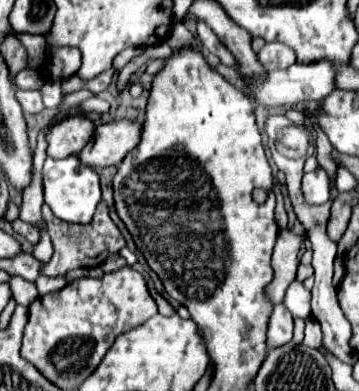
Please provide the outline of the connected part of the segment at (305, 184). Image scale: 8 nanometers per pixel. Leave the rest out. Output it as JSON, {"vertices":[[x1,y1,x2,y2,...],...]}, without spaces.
{"vertices":[[316,168,308,174,304,174,302,178,302,192,306,196,306,200,310,200,310,204,324,204,328,202,328,194,330,194,330,186,328,186,328,174,324,168]]}

